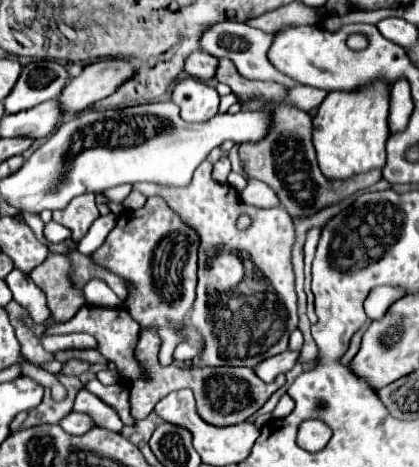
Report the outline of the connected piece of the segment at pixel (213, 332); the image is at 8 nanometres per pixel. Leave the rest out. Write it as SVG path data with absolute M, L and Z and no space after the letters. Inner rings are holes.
M204 160L196 172L194 172L194 178L190 182L190 186L184 186L184 188L174 188L174 186L154 186L150 182L142 182L142 184L136 184L134 188L140 190L142 194L146 196L162 196L168 206L188 224L192 226L198 234L200 234L200 250L198 250L198 288L196 288L196 300L194 300L194 306L192 306L192 312L190 312L190 324L204 336L204 350L200 354L202 358L202 366L256 366L258 362L262 362L264 358L270 358L270 356L276 356L284 350L288 350L288 336L290 332L298 326L298 316L296 316L296 292L294 292L294 274L292 274L292 264L290 264L290 248L294 244L294 226L292 226L292 218L286 214L286 210L282 210L282 206L276 206L276 208L254 208L254 206L248 206L240 200L238 192L232 188L232 186L226 186L226 184L218 184L212 180L212 162ZM238 216L250 216L252 224L246 228L246 230L238 230L236 226L236 220Z

